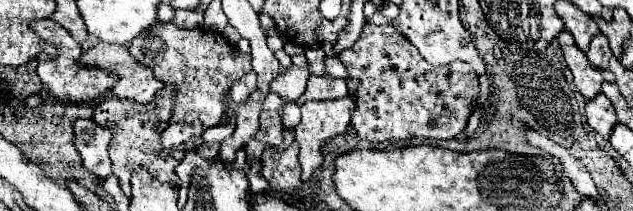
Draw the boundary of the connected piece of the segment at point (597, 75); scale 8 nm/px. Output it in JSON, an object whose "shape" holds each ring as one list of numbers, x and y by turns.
{"shape":[[563,30,559,36,559,46,565,54,565,62,569,66,569,70,573,72,573,78,575,78,575,86,577,90,589,100,589,98,595,98,599,92,601,92,601,84,607,80,607,82,615,82,615,76,609,72,609,70,603,70,603,68,593,68,591,62,587,60,587,56,577,48,573,36]]}

